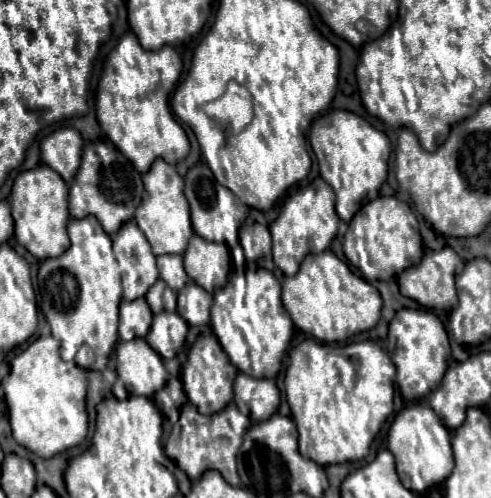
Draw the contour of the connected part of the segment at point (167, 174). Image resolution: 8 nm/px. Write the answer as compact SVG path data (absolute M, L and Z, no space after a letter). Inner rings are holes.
M153 162L151 170L143 174L145 178L145 194L141 204L135 210L135 222L145 234L147 242L153 248L153 254L183 254L185 246L193 234L189 222L189 204L183 196L183 178L175 172L175 166L167 162Z

